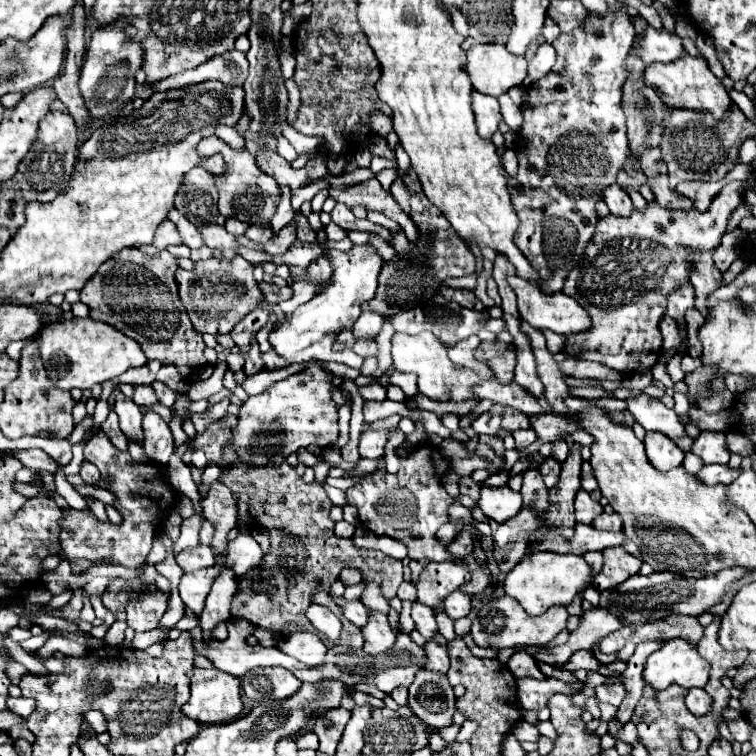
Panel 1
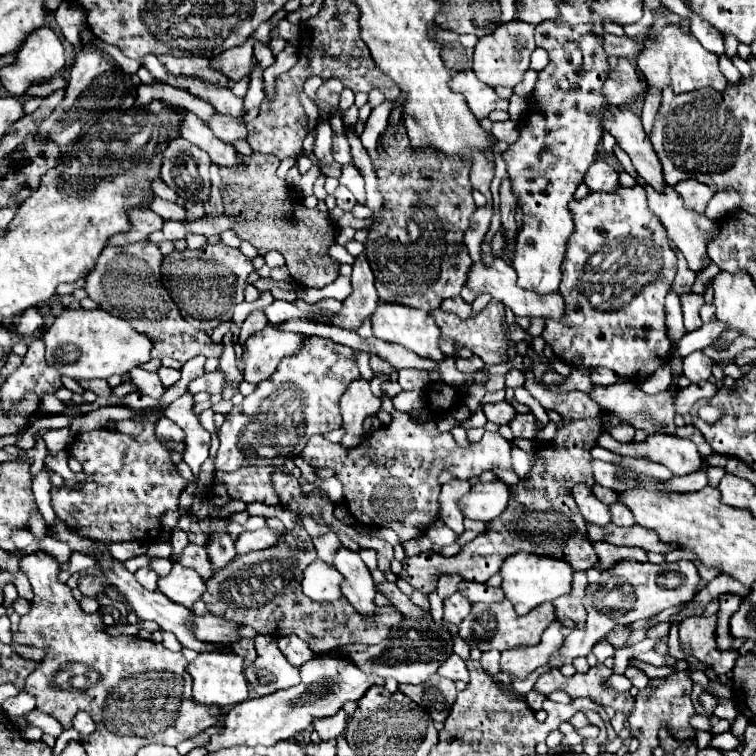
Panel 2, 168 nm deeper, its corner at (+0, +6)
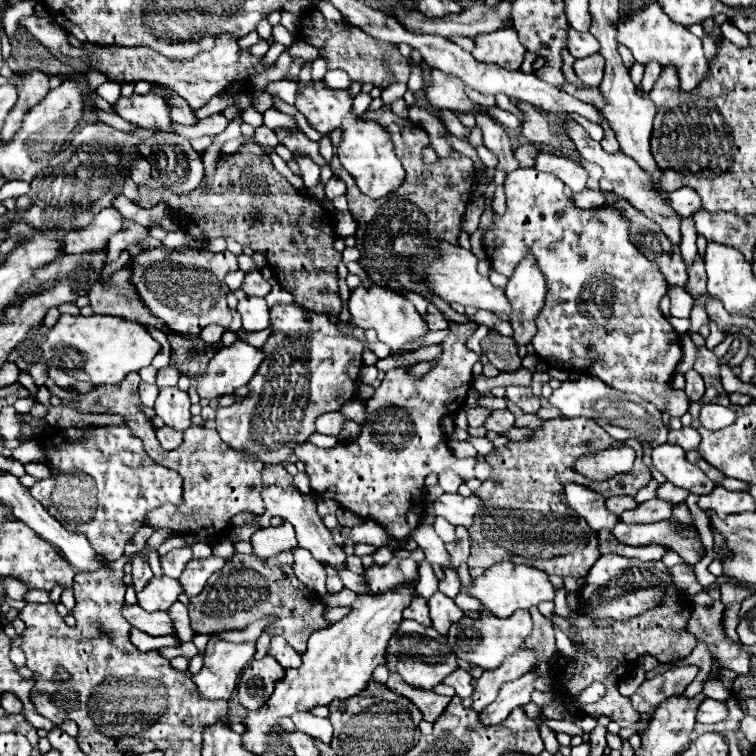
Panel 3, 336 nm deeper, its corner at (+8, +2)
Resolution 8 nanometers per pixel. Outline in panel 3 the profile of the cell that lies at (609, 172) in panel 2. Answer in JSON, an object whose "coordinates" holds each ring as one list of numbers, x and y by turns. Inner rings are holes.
{"coordinates":[[539,154,535,162,537,162,535,164,537,170,557,176,573,192,585,192,587,190,589,174,577,160,571,160,565,156,555,156,555,154]]}

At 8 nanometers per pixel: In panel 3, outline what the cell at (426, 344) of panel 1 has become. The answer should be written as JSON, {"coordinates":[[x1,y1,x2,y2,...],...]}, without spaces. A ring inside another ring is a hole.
{"coordinates":[[371,286,371,288,355,288,349,300,349,322,359,326,359,328,373,328,377,332,377,338,381,342,385,342,391,348,391,354,397,356,403,352,403,346,421,340,429,328,427,322,421,318,421,314,415,310,415,306,403,298,401,294,387,290,387,288,379,288,379,286]]}

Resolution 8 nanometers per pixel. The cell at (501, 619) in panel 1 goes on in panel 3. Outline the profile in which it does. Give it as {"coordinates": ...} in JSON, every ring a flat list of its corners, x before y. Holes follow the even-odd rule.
{"coordinates":[[481,610,477,620,473,620,469,616,463,616,457,624,453,624,449,634,447,634,447,640,453,648,453,652,461,660,489,670,489,668,501,666,503,658,511,656,513,652,519,652,523,648,525,638,531,634,531,628,533,628,533,622,531,622,529,610,517,610,511,618,497,618,491,612]]}

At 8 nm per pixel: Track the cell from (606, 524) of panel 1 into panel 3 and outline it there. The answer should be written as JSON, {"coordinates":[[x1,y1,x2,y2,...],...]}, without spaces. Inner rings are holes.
{"coordinates":[[653,498,653,500,647,500,647,502,637,504,637,508,633,508,633,510,625,510,619,516,619,520,625,522,625,524,651,524,651,522,661,522,661,520,671,518,671,506,673,504,669,504,665,500]]}

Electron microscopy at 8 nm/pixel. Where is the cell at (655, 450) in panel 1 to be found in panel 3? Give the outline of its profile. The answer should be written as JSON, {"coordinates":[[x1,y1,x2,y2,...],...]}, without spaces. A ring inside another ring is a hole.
{"coordinates":[[661,444,651,450,653,466,675,486,685,488,697,496,707,494,715,488,715,484,697,468,693,466,681,448,675,444]]}

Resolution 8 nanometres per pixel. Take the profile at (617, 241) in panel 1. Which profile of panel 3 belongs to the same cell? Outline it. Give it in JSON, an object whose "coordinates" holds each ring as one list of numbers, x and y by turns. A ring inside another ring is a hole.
{"coordinates":[[535,168,531,170,515,170,505,178,505,196,507,196,507,210,501,218,493,218,493,224,489,226,489,230,483,236,485,242,485,250,487,250,487,258,491,260,491,266,499,272,505,274,507,278,513,274,517,262,521,258,525,258,527,252,533,252,533,256,537,258,537,264,541,268,541,272,547,278,547,300,545,300,545,308,541,310,541,314,537,316,537,334,533,336,531,344,535,348,535,352,549,364,555,366,567,374,571,372,583,372,589,376,597,376,599,380,603,380,607,386,617,388,621,392,633,392,637,396,641,396,643,400,653,402,659,410,669,410,671,416,683,416,687,412,689,406,689,398,687,396,669,396,673,390,669,386,671,376,675,372,675,366,681,360,681,340,677,336,677,332,673,330,673,326,667,322,667,318,661,314,659,310,659,300,661,296,667,292,667,284,665,284,665,276,659,272,657,264,653,264,651,260,645,260,645,256,641,256,641,252,637,252,637,248,633,248,633,244,629,244,629,222,625,220,625,216,621,216,621,212,613,212,613,208,609,206,599,206,599,208,577,208,565,194,563,194,563,184,561,180,557,180,557,176,545,174,545,172,537,172]]}

